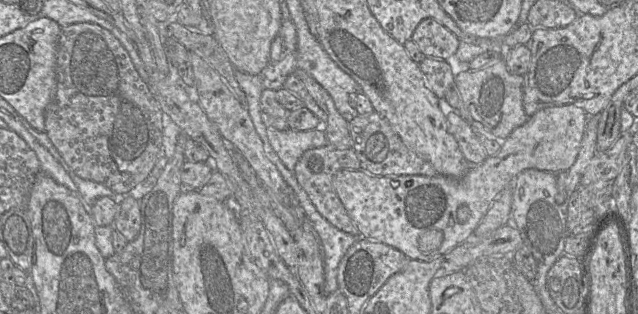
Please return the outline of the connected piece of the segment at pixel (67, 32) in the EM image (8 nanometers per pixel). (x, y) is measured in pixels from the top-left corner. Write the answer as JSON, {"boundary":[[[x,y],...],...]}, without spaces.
{"boundary":[[[79,22],[61,27],[56,48],[56,93],[45,109],[45,133],[71,170],[78,176],[101,183],[115,193],[125,194],[144,181],[152,172],[158,158],[164,156],[163,111],[147,83],[135,68],[130,55],[113,34],[95,23]]]}

